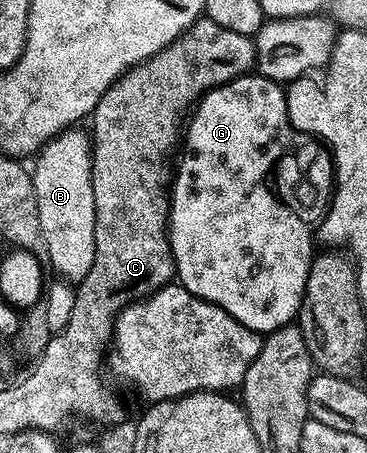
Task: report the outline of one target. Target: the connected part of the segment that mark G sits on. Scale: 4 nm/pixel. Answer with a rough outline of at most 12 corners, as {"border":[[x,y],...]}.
{"border":[[259,72],[191,111],[176,278],[261,336],[299,315],[327,146]]}

